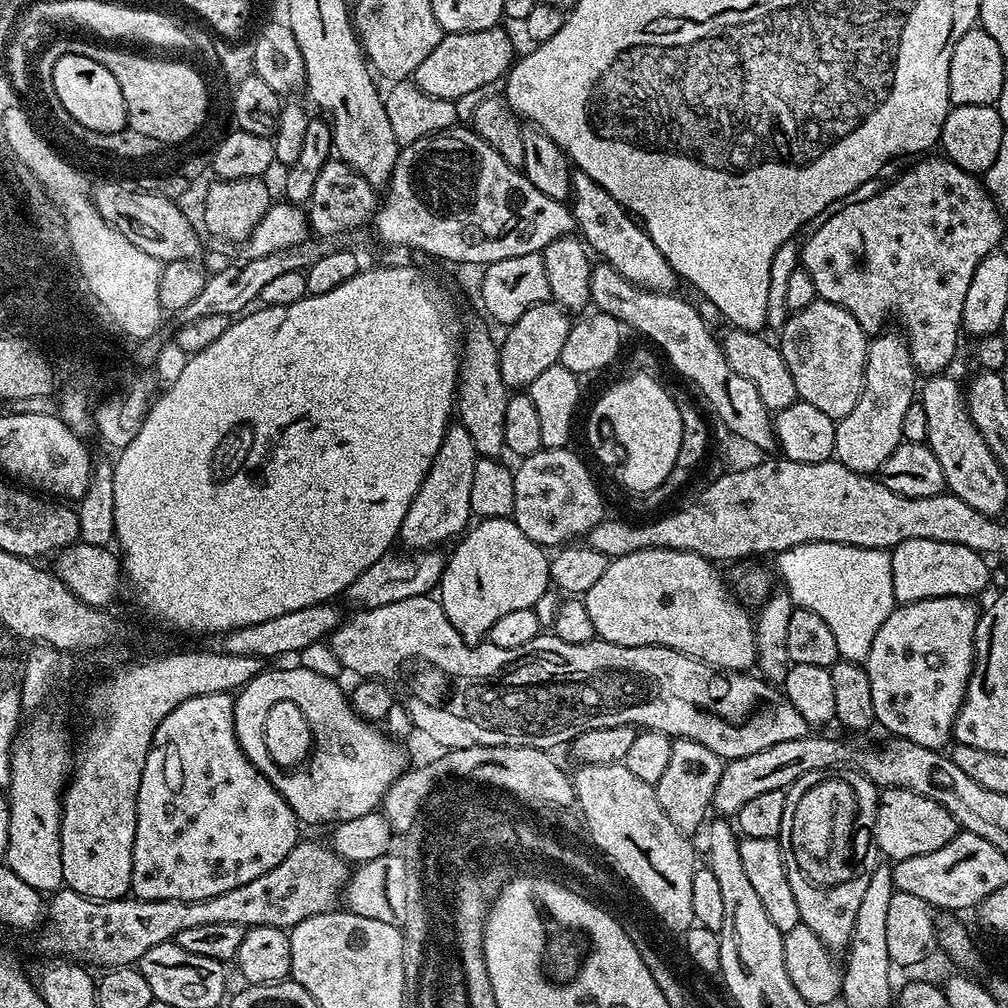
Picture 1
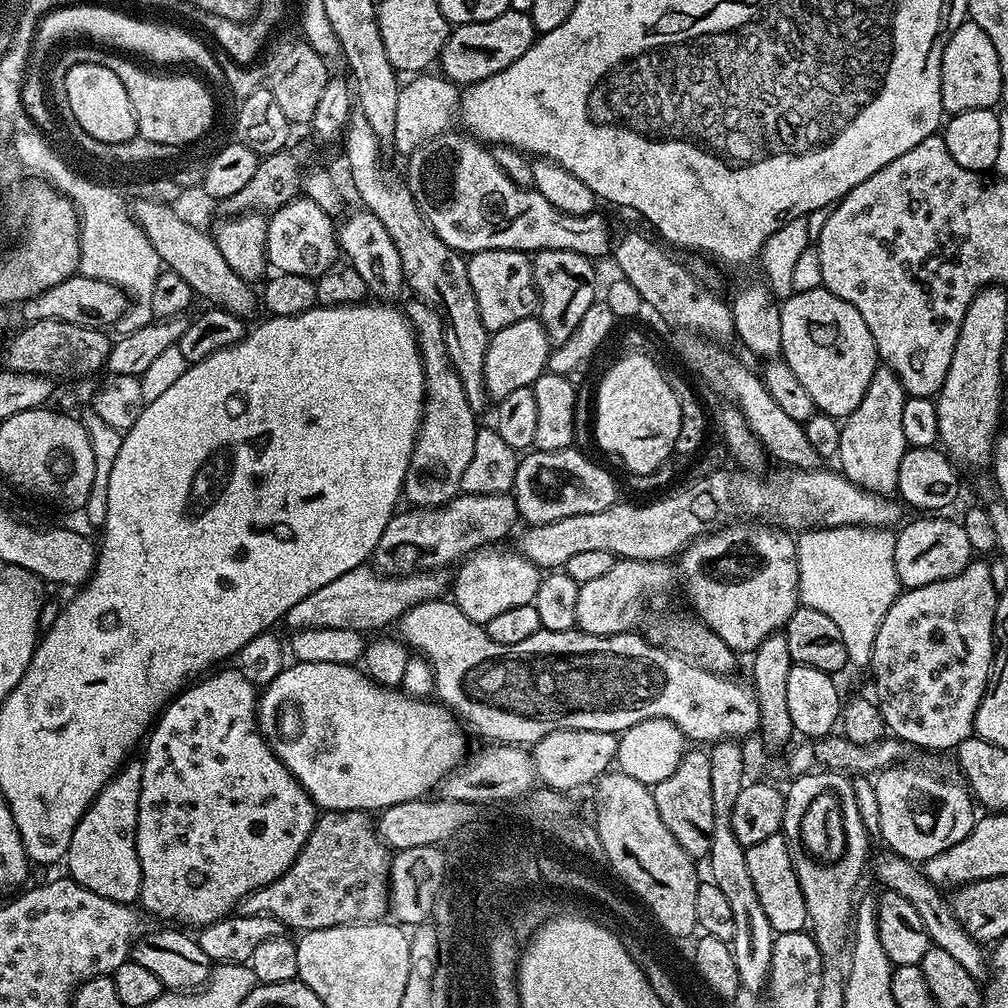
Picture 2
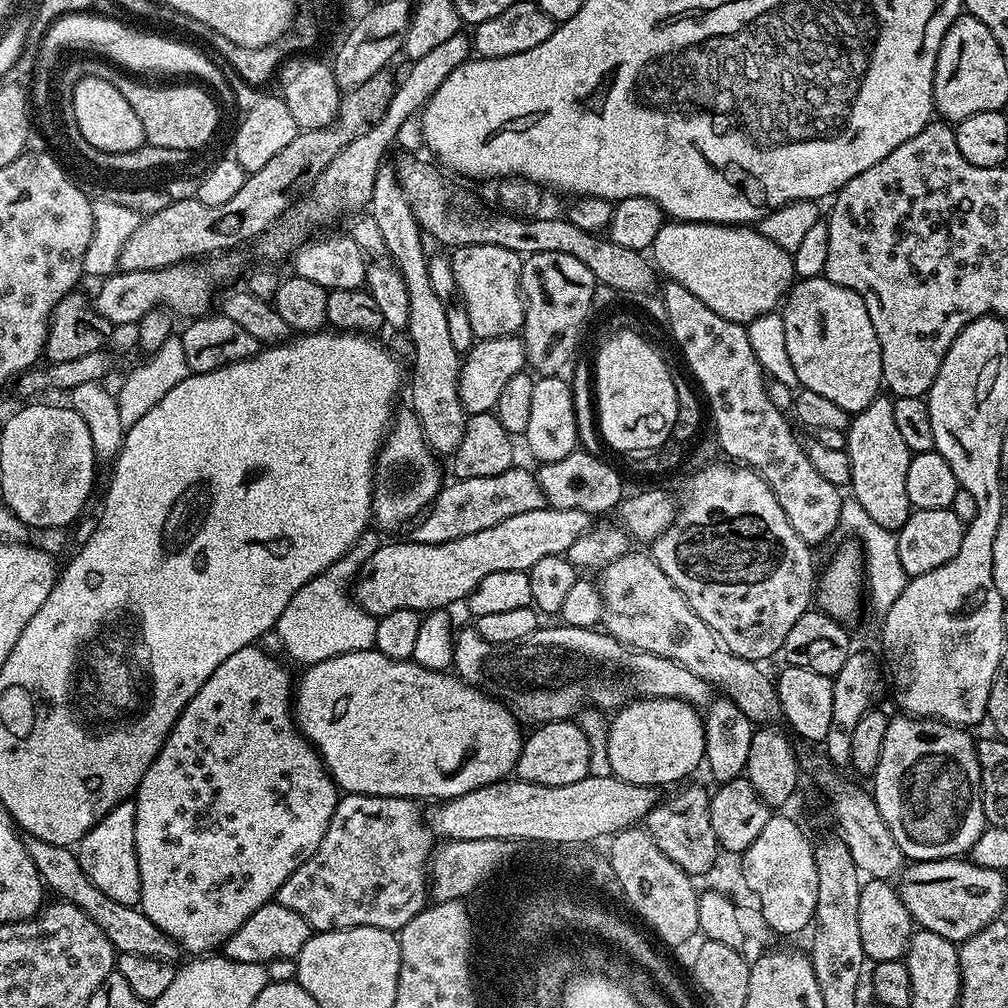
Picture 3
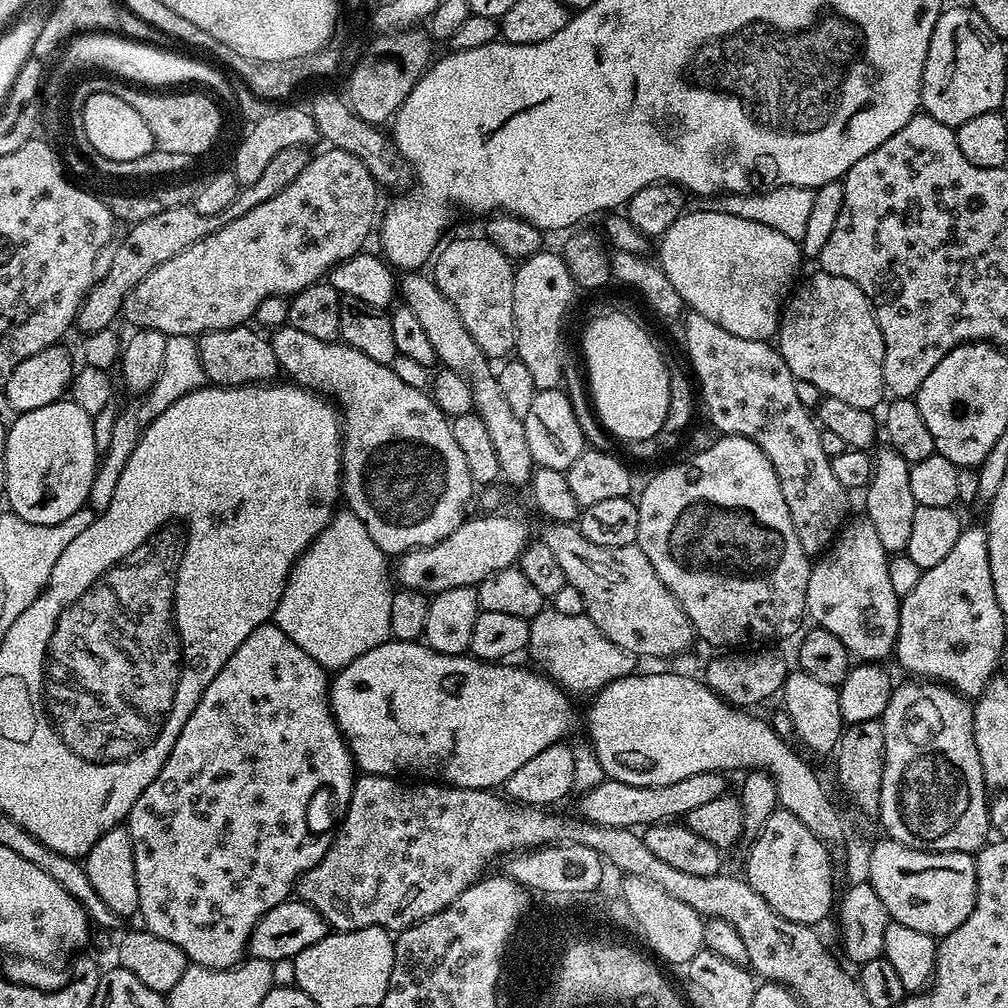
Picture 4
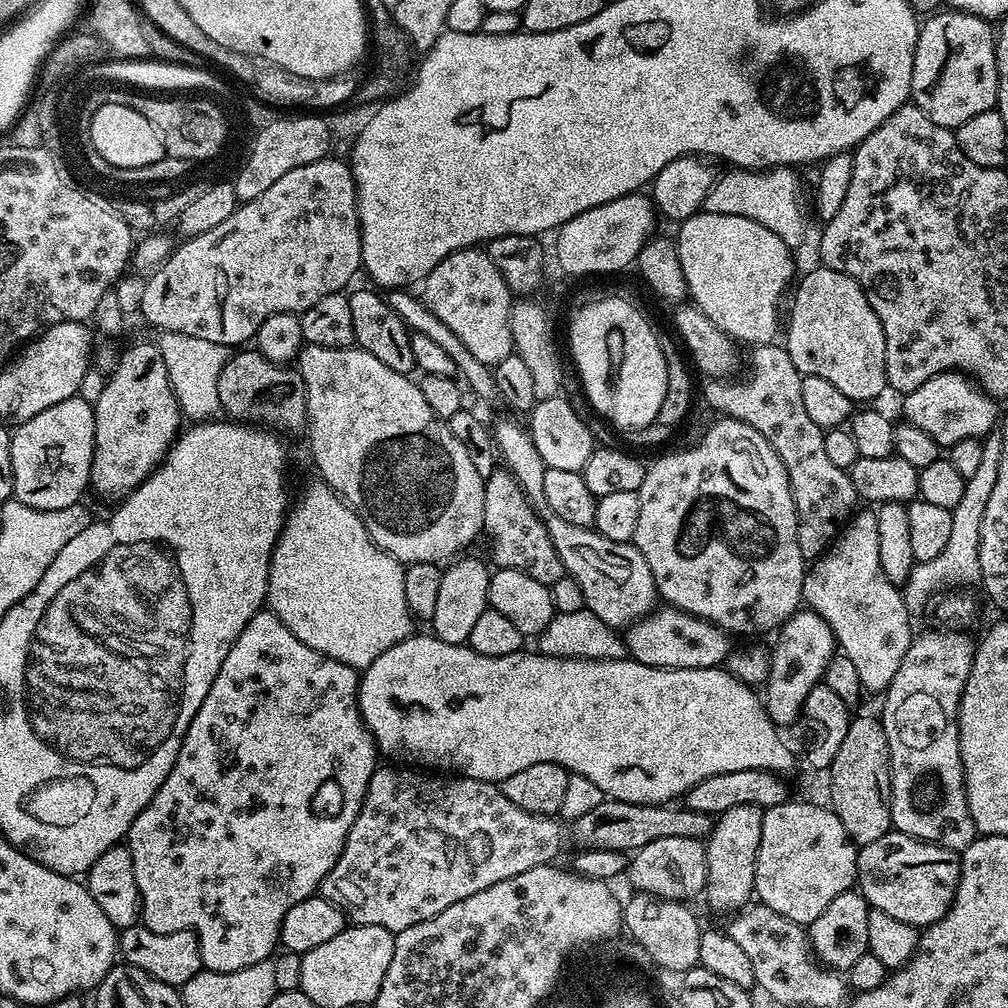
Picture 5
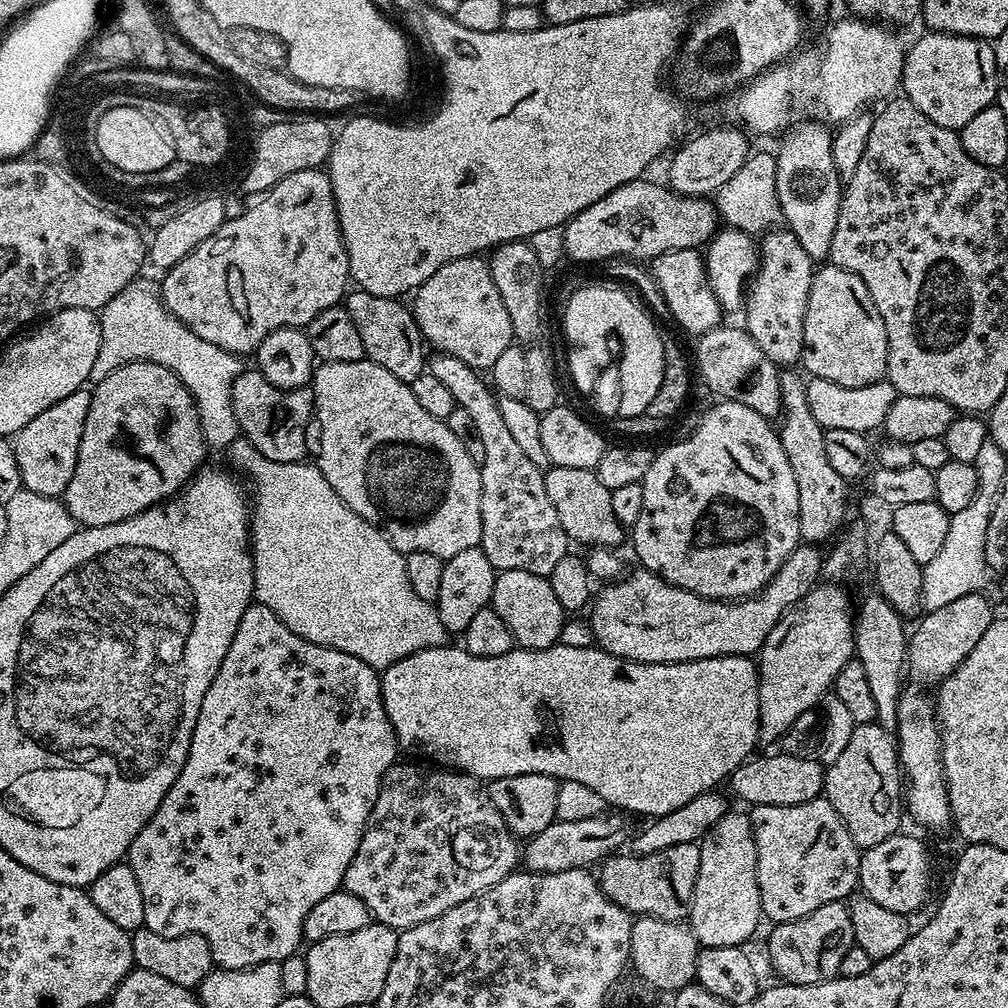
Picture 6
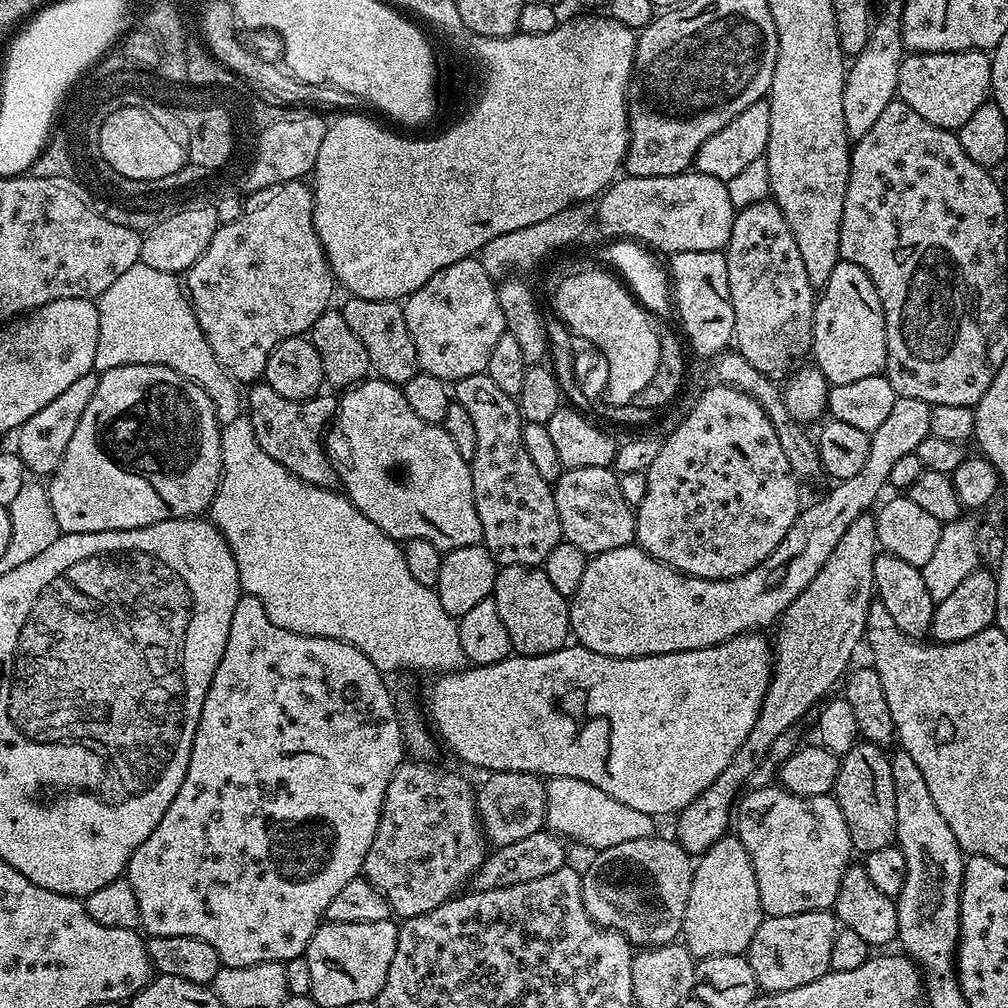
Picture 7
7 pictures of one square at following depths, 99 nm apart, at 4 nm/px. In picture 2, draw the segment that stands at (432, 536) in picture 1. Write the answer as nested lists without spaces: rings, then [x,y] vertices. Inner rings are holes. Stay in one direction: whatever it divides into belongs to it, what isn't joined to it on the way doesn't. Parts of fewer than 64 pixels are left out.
[[[410,299],[408,305],[403,305],[402,311],[408,318],[408,325],[411,326],[416,336],[416,345],[422,358],[424,367],[424,413],[420,419],[420,431],[416,438],[416,445],[412,451],[412,463],[404,479],[404,490],[402,493],[409,505],[418,508],[439,508],[442,504],[449,504],[460,492],[462,473],[474,454],[474,438],[478,431],[478,413],[466,402],[466,390],[462,390],[462,378],[454,370],[450,362],[450,354],[446,354],[446,342],[442,338],[442,322],[433,308],[423,304],[420,299]]]

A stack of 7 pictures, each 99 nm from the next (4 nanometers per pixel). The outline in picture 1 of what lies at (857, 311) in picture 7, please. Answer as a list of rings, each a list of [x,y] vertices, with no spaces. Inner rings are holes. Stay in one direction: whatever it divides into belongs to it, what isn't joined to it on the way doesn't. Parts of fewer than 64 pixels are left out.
[[[818,298],[814,302],[810,302],[810,306],[791,313],[784,327],[779,329],[778,336],[780,336],[778,347],[782,358],[786,358],[790,378],[794,378],[797,397],[810,402],[810,406],[818,406],[818,410],[822,410],[822,414],[826,414],[837,422],[846,414],[850,414],[850,410],[854,410],[854,402],[858,402],[858,398],[862,394],[866,350],[869,341],[862,326],[858,326],[858,322],[854,322],[852,315],[842,306]]]

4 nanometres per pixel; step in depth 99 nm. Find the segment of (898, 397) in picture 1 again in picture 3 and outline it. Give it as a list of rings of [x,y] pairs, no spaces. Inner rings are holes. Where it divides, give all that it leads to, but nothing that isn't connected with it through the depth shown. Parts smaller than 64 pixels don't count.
[[[881,394],[861,412],[851,417],[846,429],[852,482],[851,495],[888,532],[896,532],[908,521],[914,509],[906,494],[906,470],[910,470],[913,453],[906,446],[902,433],[894,422],[894,406],[887,395]]]

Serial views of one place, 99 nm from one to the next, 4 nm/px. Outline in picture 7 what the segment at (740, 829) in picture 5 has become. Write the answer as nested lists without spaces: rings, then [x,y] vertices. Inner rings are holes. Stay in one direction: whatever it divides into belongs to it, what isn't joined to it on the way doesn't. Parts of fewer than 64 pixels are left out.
[[[725,834],[700,853],[695,861],[682,942],[696,958],[714,954],[739,956],[747,953],[764,917],[750,854],[746,854],[746,846],[742,846],[739,838],[734,834]]]

